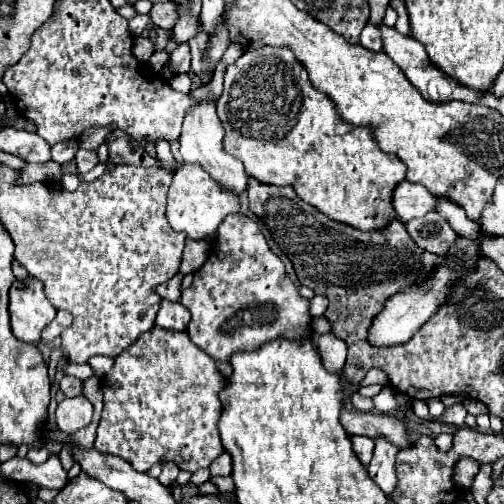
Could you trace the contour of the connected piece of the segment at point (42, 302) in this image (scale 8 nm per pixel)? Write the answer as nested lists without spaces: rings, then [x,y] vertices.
[[[34,278],[14,282],[14,286],[10,288],[10,324],[16,338],[36,344],[40,340],[40,332],[54,320],[54,316],[56,316],[56,308],[46,300],[42,282]]]

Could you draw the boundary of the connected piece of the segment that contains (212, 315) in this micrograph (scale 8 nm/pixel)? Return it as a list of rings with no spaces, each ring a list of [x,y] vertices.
[[[230,214],[218,226],[218,240],[200,270],[194,272],[194,282],[182,292],[180,304],[190,310],[192,320],[188,324],[190,340],[216,362],[230,362],[236,352],[252,352],[276,338],[298,340],[312,336],[310,300],[302,298],[292,280],[286,276],[284,262],[270,250],[258,224],[246,214]]]

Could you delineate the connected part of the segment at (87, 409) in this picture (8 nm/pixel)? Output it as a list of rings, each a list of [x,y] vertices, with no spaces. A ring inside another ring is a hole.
[[[84,396],[64,398],[56,408],[56,422],[60,430],[76,432],[80,428],[86,428],[90,420],[92,420],[92,404]]]

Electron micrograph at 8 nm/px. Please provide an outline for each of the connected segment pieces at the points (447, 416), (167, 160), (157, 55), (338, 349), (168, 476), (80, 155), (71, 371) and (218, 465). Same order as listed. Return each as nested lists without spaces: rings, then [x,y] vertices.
[[[454,404],[454,406],[450,406],[450,408],[446,408],[446,412],[444,412],[444,416],[442,416],[442,422],[452,422],[452,424],[458,424],[458,426],[462,426],[464,424],[464,418],[466,418],[466,408],[464,408],[464,404]]]
[[[159,140],[156,144],[157,157],[162,161],[165,168],[171,172],[175,171],[175,159],[171,153],[170,144],[165,140]]]
[[[155,51],[147,65],[154,72],[159,72],[160,68],[169,60],[169,54],[162,51]]]
[[[324,334],[316,338],[316,348],[322,358],[322,364],[328,372],[340,374],[346,360],[346,342],[336,338],[334,334]]]
[[[166,462],[166,464],[162,466],[162,474],[158,476],[160,484],[164,484],[164,486],[170,486],[170,484],[176,480],[178,472],[180,472],[180,468],[178,468],[174,462]]]
[[[78,150],[76,152],[76,162],[78,162],[78,172],[86,174],[98,164],[98,154],[94,150]]]
[[[68,362],[68,366],[66,366],[66,374],[82,378],[82,380],[88,380],[88,378],[96,376],[96,372],[92,370],[90,364],[72,364],[72,362]]]
[[[228,452],[218,456],[218,460],[210,464],[210,472],[212,476],[230,476],[232,474],[232,456]]]

